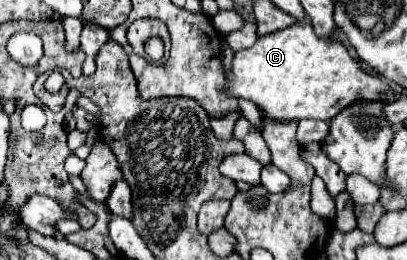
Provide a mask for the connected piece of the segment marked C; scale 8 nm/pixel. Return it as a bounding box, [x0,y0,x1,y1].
[224,23,388,121]

